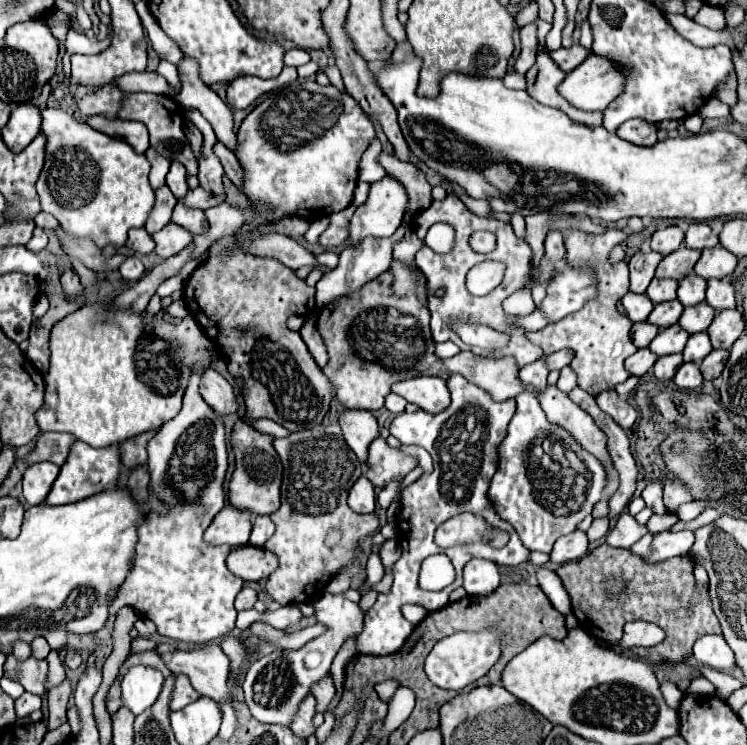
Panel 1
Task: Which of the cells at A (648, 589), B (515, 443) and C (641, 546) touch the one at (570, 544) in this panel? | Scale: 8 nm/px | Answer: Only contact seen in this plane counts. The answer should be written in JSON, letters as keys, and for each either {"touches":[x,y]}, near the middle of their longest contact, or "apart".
{"A":{"touches":[574,560]},"B":{"touches":[559,538]},"C":"apart"}

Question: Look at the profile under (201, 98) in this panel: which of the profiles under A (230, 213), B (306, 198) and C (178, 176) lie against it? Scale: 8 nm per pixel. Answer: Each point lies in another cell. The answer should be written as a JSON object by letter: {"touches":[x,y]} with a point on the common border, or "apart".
{"A":"apart","B":{"touches":[237,143]},"C":"apart"}

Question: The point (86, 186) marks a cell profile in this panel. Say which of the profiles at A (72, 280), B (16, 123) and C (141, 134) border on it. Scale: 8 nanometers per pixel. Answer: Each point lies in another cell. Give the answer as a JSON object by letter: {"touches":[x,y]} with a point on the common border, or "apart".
{"A":"apart","B":{"touches":[41,119]},"C":{"touches":[112,136]}}

